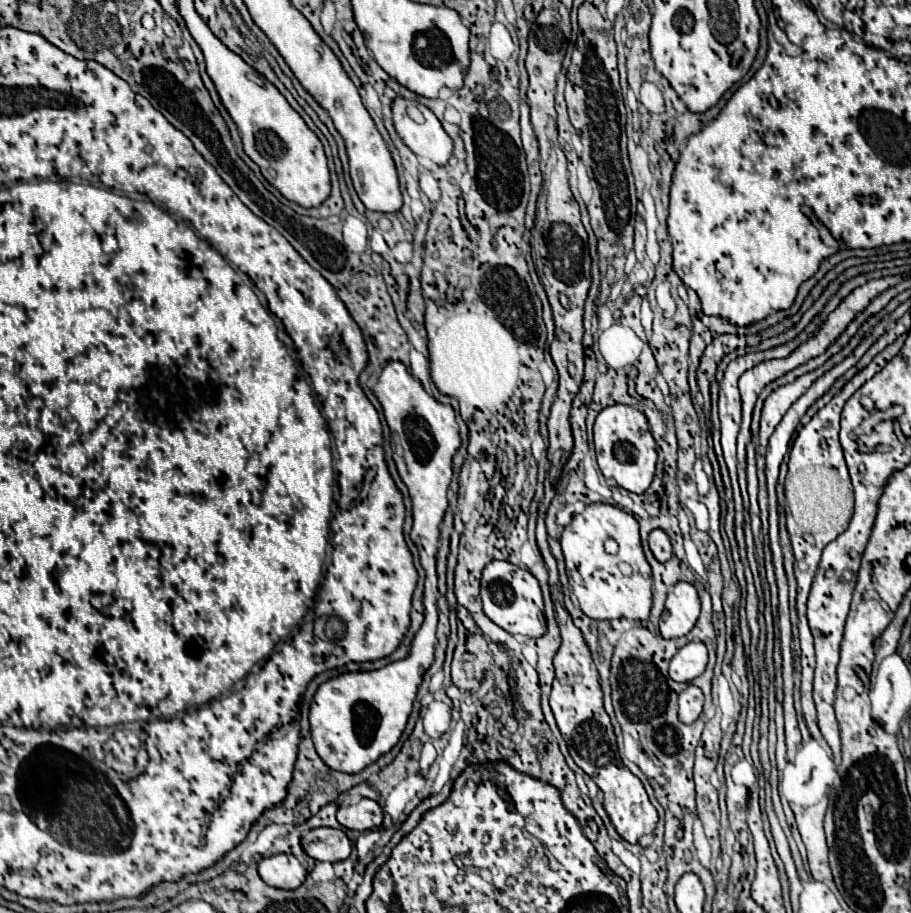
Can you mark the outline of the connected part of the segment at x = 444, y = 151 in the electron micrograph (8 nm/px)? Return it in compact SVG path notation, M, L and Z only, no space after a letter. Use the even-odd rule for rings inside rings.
M396 97L392 101L392 117L398 135L416 155L428 157L438 165L448 163L448 159L452 157L452 139L446 135L440 121L428 107L418 101ZM408 105L416 105L420 109L420 113L424 115L424 123L416 123L408 117Z

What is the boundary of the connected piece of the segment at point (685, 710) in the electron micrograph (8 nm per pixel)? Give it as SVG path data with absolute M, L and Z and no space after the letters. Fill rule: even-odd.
M688 685L688 689L684 689L680 693L680 701L678 701L678 705L680 705L680 709L678 709L680 721L686 723L686 725L694 723L702 713L702 703L704 703L702 691L698 687L694 687L694 685Z

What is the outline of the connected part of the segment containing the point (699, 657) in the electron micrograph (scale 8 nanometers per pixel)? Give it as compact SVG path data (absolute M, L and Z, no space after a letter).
M692 641L684 645L670 661L670 677L678 683L690 683L704 673L708 663L708 651L702 643Z

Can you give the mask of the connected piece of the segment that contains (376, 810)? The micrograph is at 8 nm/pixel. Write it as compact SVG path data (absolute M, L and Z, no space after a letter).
M362 799L358 805L340 805L336 819L342 827L352 831L368 831L382 825L384 811L372 799Z

